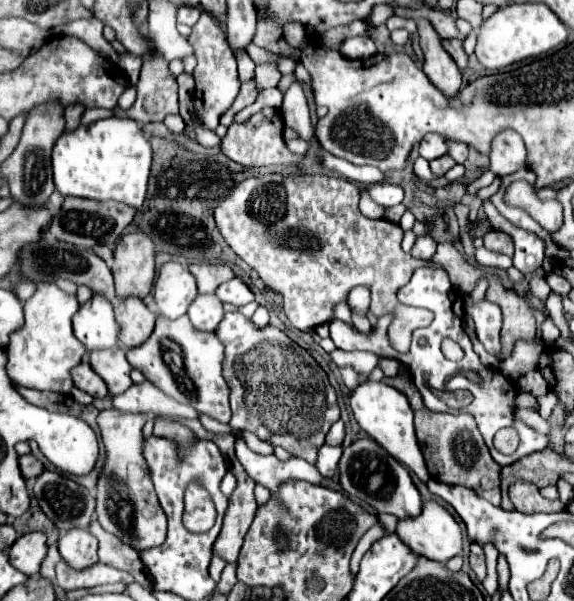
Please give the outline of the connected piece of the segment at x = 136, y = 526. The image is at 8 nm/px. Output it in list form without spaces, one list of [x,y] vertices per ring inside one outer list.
[[[119,409],[101,411],[97,417],[101,437],[107,449],[105,471],[97,483],[97,521],[101,527],[135,551],[159,547],[167,535],[167,517],[157,501],[149,467],[143,459],[145,413],[121,413]]]

